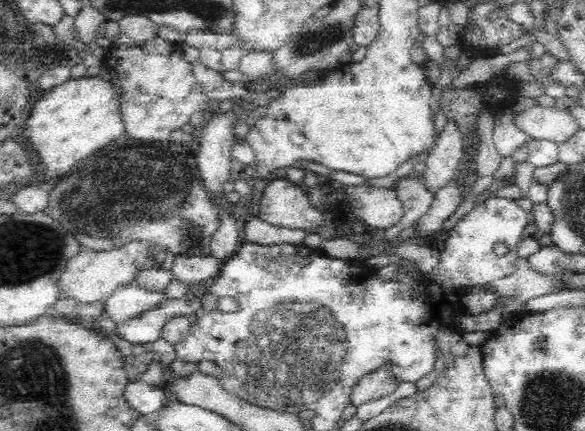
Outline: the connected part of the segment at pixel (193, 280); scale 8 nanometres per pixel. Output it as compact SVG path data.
M177 255L173 265L174 278L193 285L201 282L210 283L220 274L225 261L217 259L213 255L195 255L195 257Z

